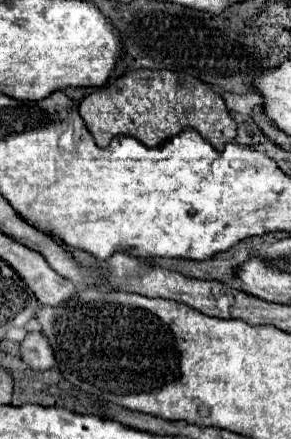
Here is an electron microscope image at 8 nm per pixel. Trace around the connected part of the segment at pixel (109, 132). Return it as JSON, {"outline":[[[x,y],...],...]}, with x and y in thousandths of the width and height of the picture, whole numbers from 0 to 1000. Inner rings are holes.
{"outline":[[[574,157],[450,162],[292,216],[271,235],[271,257],[340,335],[368,335],[395,308],[450,308],[505,335],[533,335],[608,308],[622,294],[656,289],[759,344],[773,326],[808,317],[814,294],[766,221],[725,194],[684,185],[677,175]]]}

